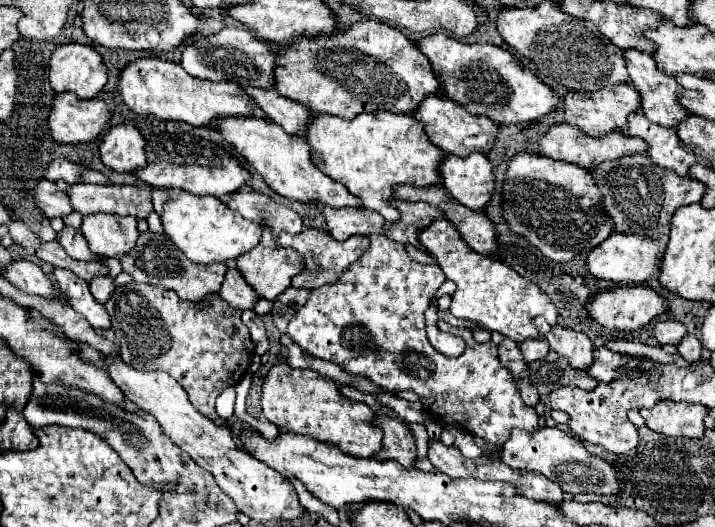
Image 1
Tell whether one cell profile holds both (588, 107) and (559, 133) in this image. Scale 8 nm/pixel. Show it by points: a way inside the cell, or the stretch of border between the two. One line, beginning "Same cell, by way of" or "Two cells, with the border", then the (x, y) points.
Two cells, with the border (565, 121), (568, 124), (571, 124), (574, 128), (577, 128), (581, 133), (593, 137), (609, 135), (613, 131), (626, 133)

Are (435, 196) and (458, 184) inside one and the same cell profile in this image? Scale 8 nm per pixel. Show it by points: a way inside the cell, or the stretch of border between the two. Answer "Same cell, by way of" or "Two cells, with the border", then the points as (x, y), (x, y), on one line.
Two cells, with the border (440, 185), (442, 188), (445, 188), (456, 200), (458, 200), (460, 204), (463, 204), (464, 206), (471, 208), (472, 210), (483, 210)

